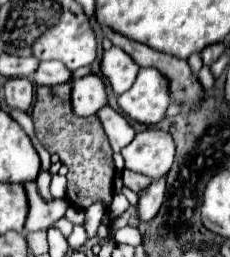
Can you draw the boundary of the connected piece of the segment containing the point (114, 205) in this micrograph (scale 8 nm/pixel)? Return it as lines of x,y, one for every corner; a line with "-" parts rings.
118,192
114,195
111,205
107,207
106,214
111,218
116,218
125,212
129,206
130,203
127,198
121,192

